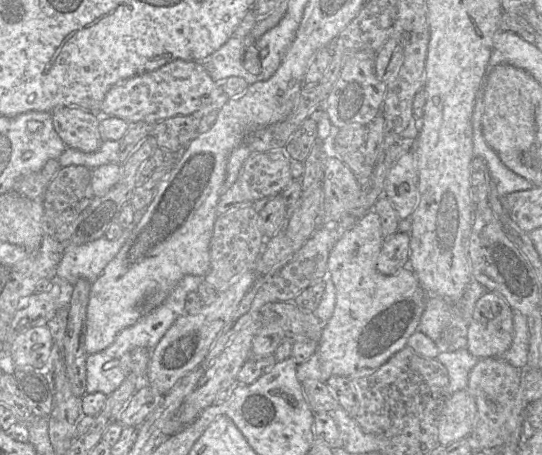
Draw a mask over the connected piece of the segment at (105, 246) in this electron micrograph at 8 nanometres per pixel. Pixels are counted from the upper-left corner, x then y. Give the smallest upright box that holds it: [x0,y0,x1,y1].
[57,230,129,285]

